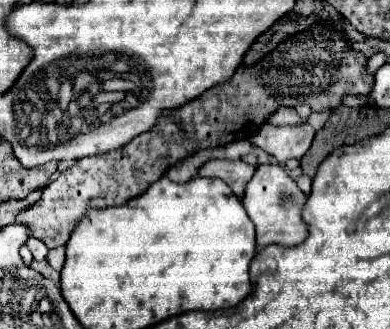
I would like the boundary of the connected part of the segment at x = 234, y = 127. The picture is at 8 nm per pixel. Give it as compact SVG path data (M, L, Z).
M321 23L283 41L265 59L247 67L247 73L241 65L231 81L205 91L199 99L161 117L157 127L141 133L121 149L75 161L73 167L65 169L43 189L37 203L17 215L17 223L25 225L29 235L41 239L49 249L65 245L77 221L87 211L127 203L161 179L171 165L201 149L249 139L275 109L297 107L301 103L311 105L313 111L335 109L345 95L369 95L371 87L373 77L365 73L365 57L353 53L345 35L337 33L333 25Z

